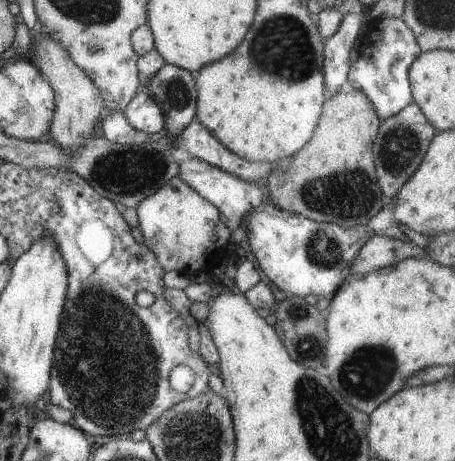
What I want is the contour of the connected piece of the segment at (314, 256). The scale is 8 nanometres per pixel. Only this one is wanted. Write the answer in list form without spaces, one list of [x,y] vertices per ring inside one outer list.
[[[268,199],[240,219],[239,226],[246,227],[249,247],[263,275],[287,295],[315,295],[330,298],[340,283],[350,274],[348,265],[360,247],[374,234],[369,226],[358,225],[347,229],[335,224],[314,222],[301,215],[278,209]]]

